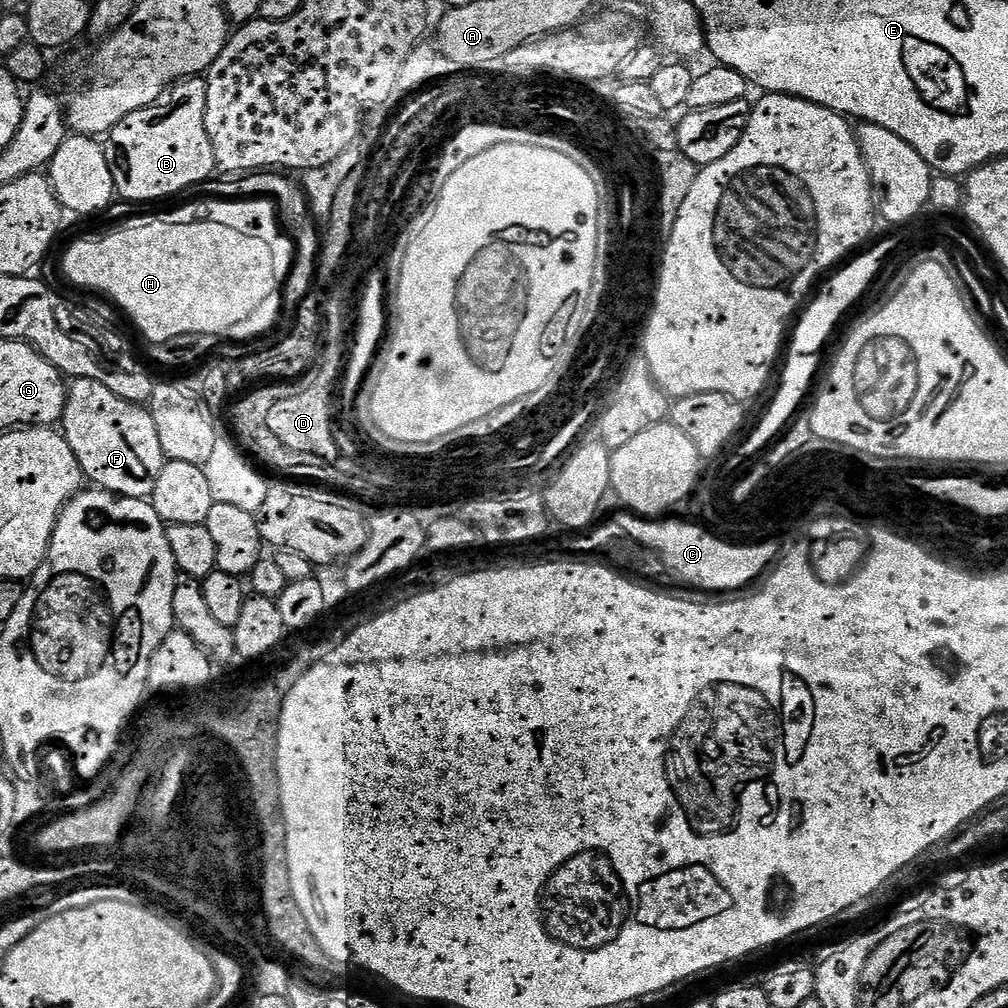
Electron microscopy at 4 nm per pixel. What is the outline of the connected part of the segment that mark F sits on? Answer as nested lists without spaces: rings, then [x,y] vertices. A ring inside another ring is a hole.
[[[72,380],[68,384],[62,435],[70,450],[74,450],[74,458],[78,458],[85,477],[95,487],[135,500],[151,497],[166,457],[147,407],[118,398],[118,394],[106,390],[102,382]]]

